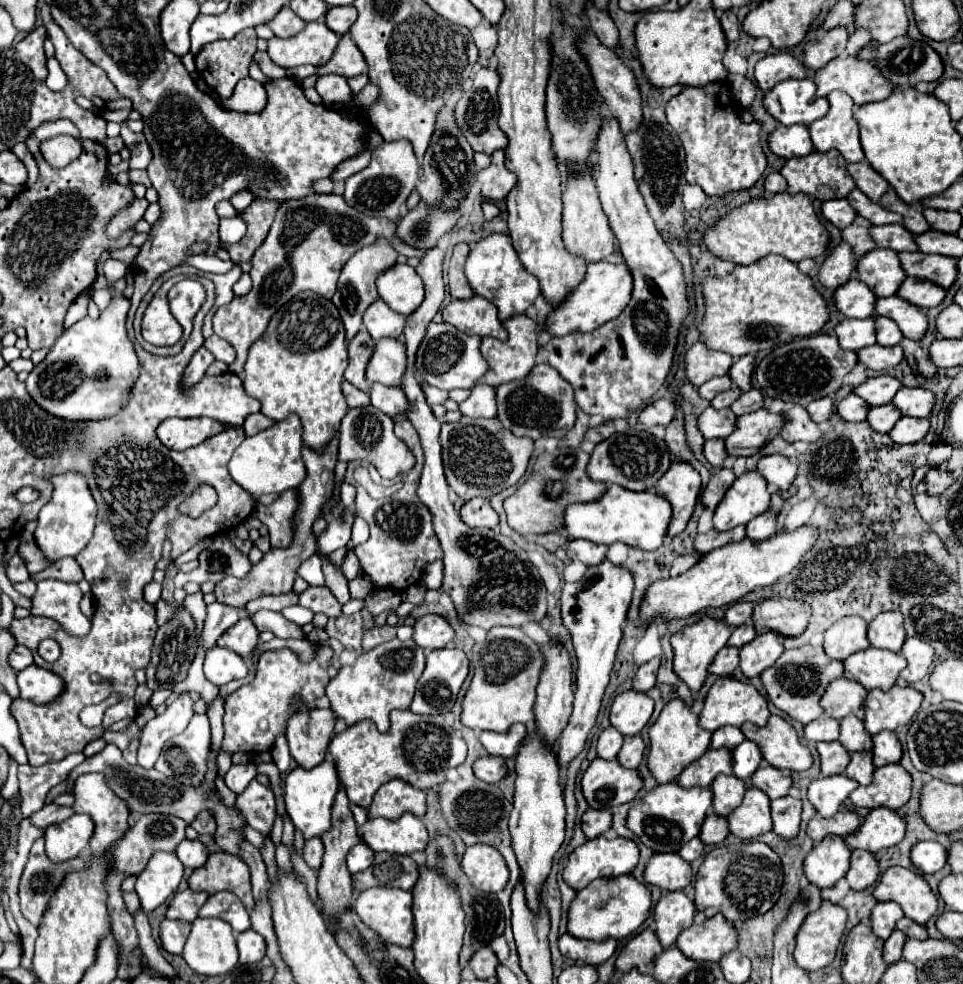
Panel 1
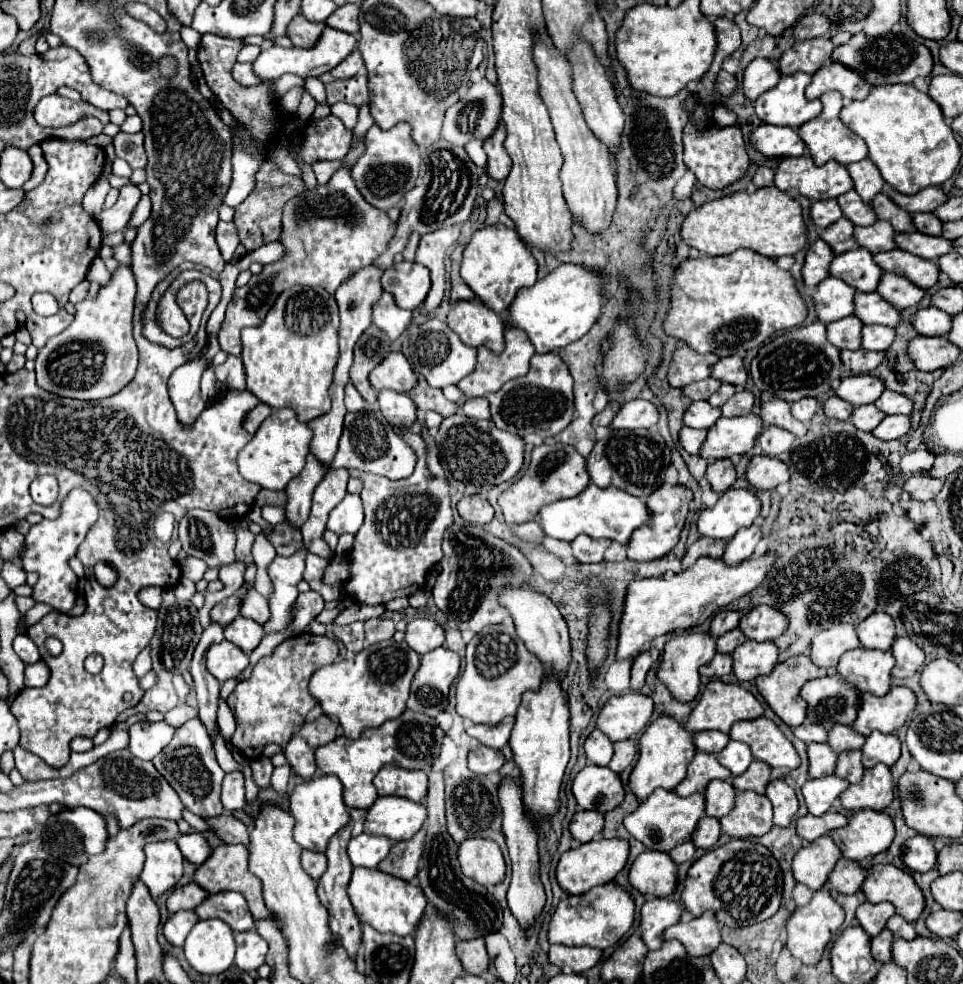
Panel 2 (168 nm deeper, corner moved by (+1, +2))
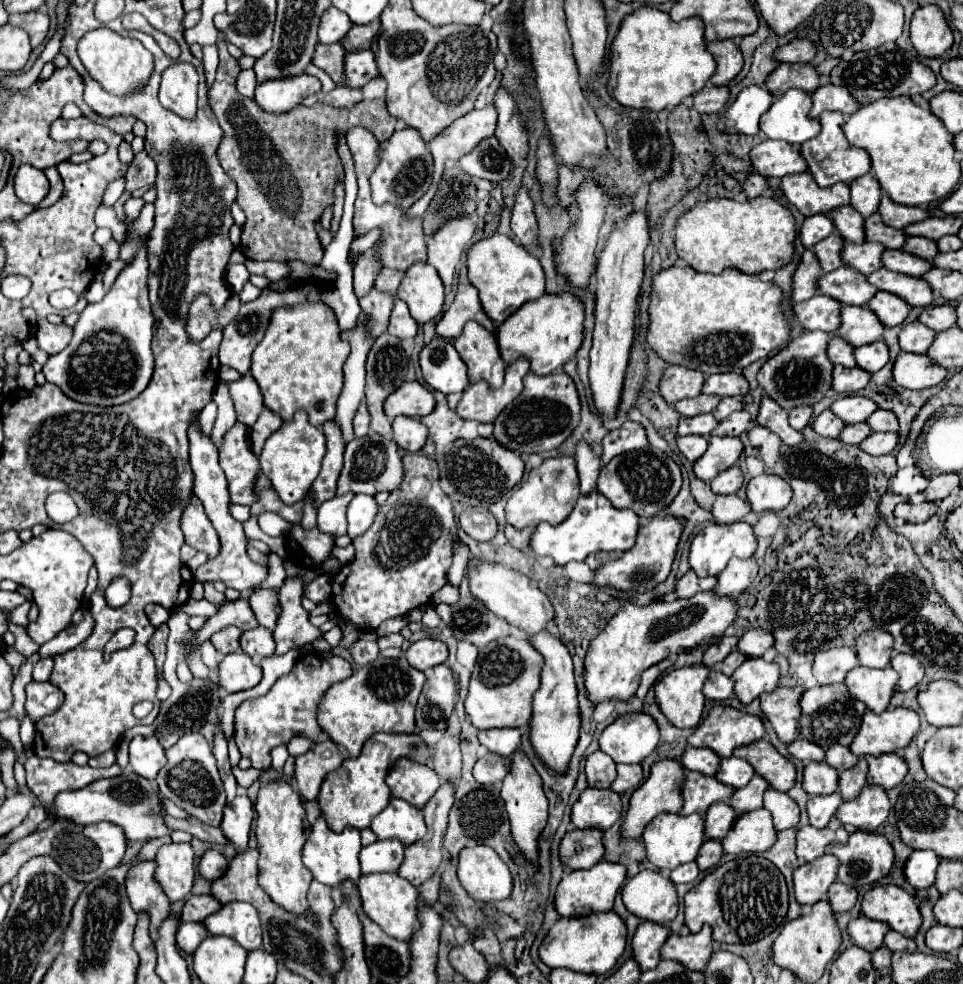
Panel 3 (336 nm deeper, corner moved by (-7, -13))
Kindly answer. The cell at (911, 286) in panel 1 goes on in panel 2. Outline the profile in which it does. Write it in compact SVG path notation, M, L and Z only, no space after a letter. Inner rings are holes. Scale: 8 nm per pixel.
M884 273L876 287L876 293L880 293L892 307L902 311L906 307L920 303L926 291L918 289L916 285L910 285L910 281L906 281L904 277L898 277L896 273Z

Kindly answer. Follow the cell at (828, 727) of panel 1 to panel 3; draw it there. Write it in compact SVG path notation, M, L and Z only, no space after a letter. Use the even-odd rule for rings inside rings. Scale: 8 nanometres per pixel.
M798 738L794 740L790 746L788 746L788 752L802 760L802 762L810 762L810 760L816 760L816 762L822 762L824 760L824 750L818 748L818 744L810 744L806 738Z

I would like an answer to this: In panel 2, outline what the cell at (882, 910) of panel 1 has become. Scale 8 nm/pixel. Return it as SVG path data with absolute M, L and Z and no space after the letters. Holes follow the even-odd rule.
M864 901L858 909L856 909L856 919L860 923L860 927L870 935L878 935L884 925L886 925L886 919L894 915L894 905L890 903L868 903Z

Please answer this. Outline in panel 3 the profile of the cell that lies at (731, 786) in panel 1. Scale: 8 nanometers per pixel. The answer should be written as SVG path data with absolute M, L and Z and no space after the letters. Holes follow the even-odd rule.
M726 802L712 804L706 812L708 838L722 840L726 836L726 832L734 826L734 820L736 820L736 812L734 812L734 808L730 808L730 804L726 804Z

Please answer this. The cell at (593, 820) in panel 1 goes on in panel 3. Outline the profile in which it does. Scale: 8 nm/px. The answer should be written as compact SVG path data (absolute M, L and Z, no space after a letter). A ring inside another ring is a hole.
M570 830L560 842L560 860L570 870L592 868L604 856L600 830Z

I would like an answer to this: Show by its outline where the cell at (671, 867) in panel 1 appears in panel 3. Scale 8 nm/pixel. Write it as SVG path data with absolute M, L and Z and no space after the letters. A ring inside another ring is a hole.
M642 870L622 888L626 908L642 920L670 924L678 912L676 886L656 870Z

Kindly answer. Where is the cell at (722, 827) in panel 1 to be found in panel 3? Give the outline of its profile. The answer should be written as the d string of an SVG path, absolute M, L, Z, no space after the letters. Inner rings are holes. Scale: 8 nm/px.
M708 838L708 840L702 844L702 848L700 848L698 856L696 856L696 864L698 864L700 870L710 870L710 868L714 868L714 866L720 862L722 854L724 854L724 852L722 852L722 842Z

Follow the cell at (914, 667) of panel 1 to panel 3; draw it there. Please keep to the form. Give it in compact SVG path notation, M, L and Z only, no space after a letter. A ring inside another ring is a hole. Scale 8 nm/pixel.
M896 654L892 658L890 666L900 674L900 682L898 682L900 692L906 692L906 690L918 686L924 678L924 668L922 668L922 664L918 664L918 660L914 660L914 656Z

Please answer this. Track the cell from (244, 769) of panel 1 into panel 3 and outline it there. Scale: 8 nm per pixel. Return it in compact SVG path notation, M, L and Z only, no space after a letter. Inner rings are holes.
M236 796L226 808L224 808L224 820L222 820L222 832L224 836L238 848L246 848L248 844L248 832L252 826L254 810L248 796Z

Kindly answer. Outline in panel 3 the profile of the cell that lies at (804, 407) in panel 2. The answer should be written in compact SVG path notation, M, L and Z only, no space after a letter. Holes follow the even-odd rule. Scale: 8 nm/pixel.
M798 406L790 410L790 426L796 430L804 430L812 422L812 408L810 406Z

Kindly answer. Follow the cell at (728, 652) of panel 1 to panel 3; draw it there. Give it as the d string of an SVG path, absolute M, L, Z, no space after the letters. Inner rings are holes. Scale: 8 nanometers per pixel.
M712 670L702 692L708 700L726 700L734 690L734 680L728 678L726 674L718 672L718 670Z

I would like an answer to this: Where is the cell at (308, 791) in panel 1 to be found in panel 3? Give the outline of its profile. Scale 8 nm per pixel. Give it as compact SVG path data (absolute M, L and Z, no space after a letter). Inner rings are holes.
M320 814L316 818L316 822L312 824L312 830L310 830L310 836L302 848L302 860L304 860L304 866L312 872L312 876L322 882L322 884L328 884L328 886L338 886L342 880L352 880L352 882L358 882L360 878L360 864L358 864L358 852L360 852L360 830L356 828L346 828L344 832L334 832L324 814Z

